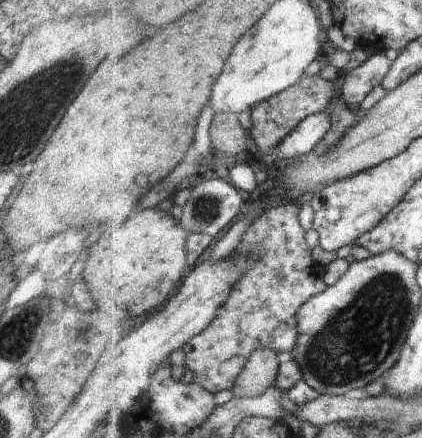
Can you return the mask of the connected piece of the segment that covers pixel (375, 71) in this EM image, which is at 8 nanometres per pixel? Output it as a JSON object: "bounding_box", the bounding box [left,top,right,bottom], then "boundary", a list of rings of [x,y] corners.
{"bounding_box":[342,54,393,105],"boundary":[[[374,54],[362,66],[346,73],[342,93],[346,104],[361,105],[376,86],[385,82],[393,63],[384,54]]]}

